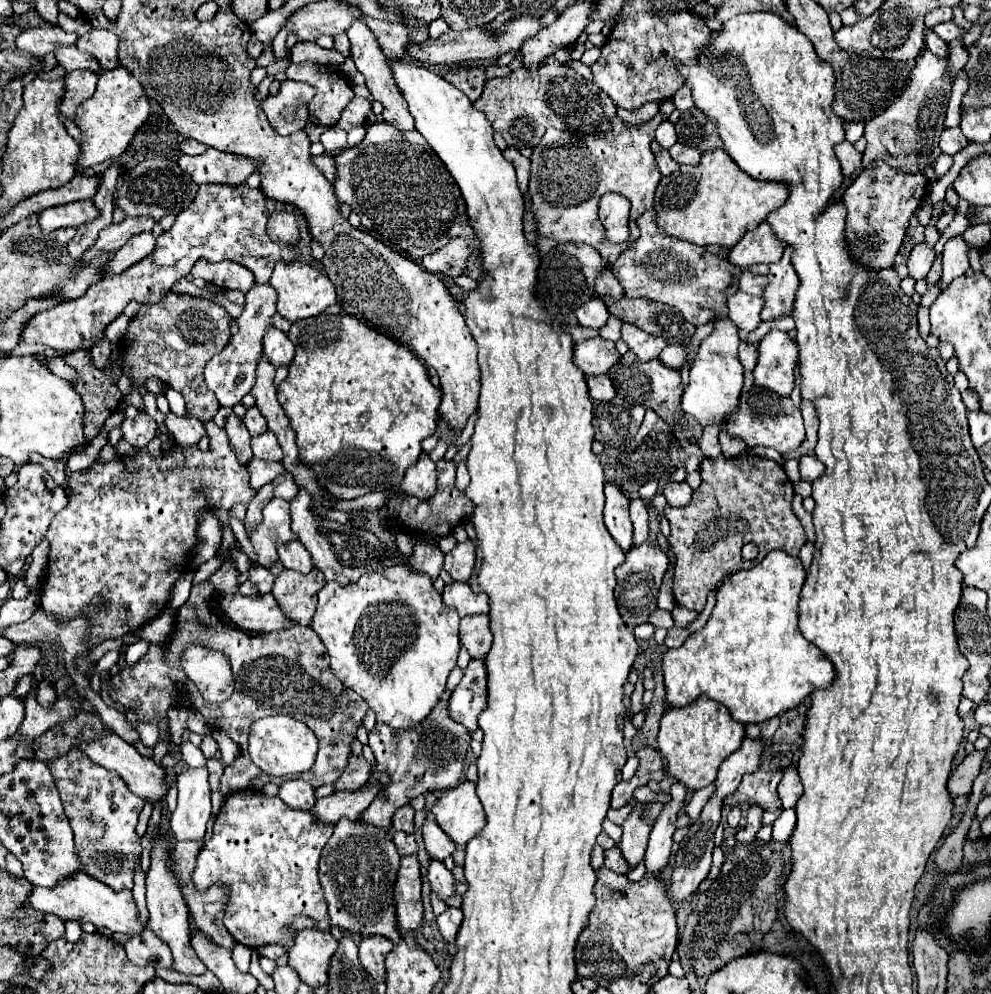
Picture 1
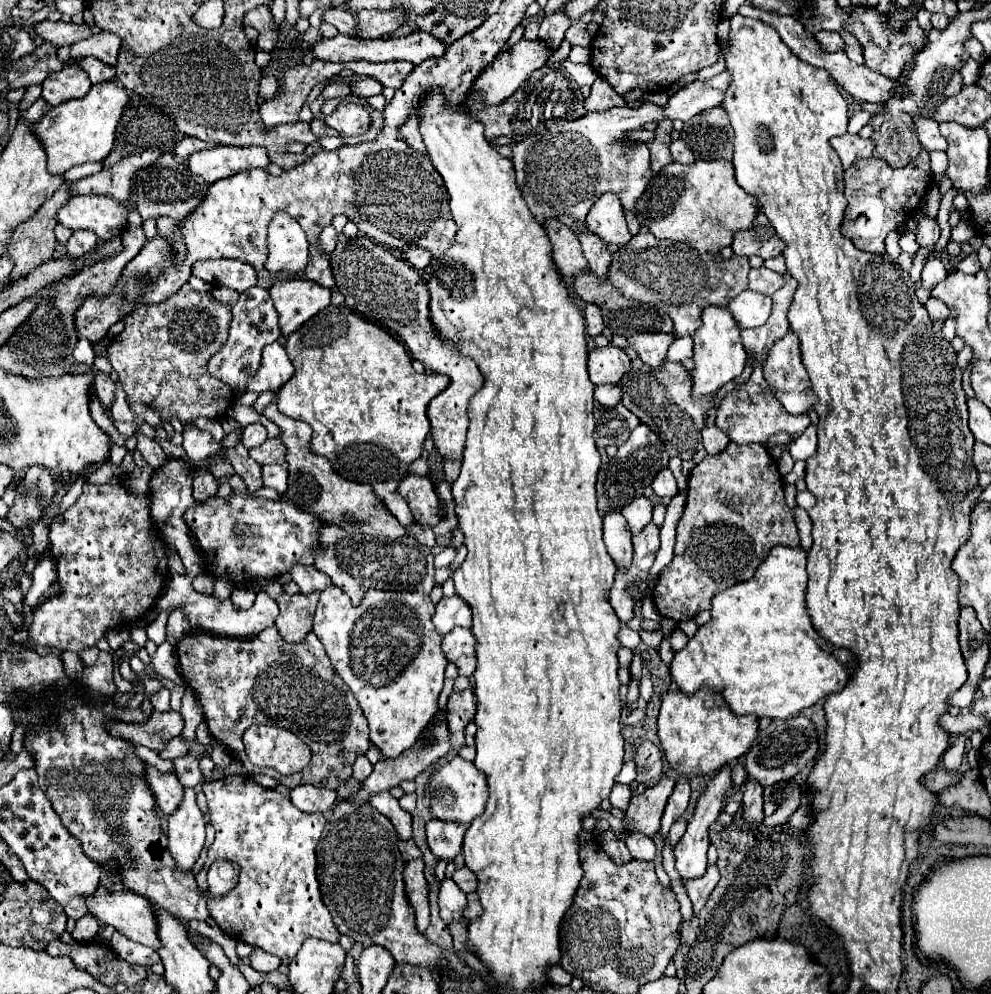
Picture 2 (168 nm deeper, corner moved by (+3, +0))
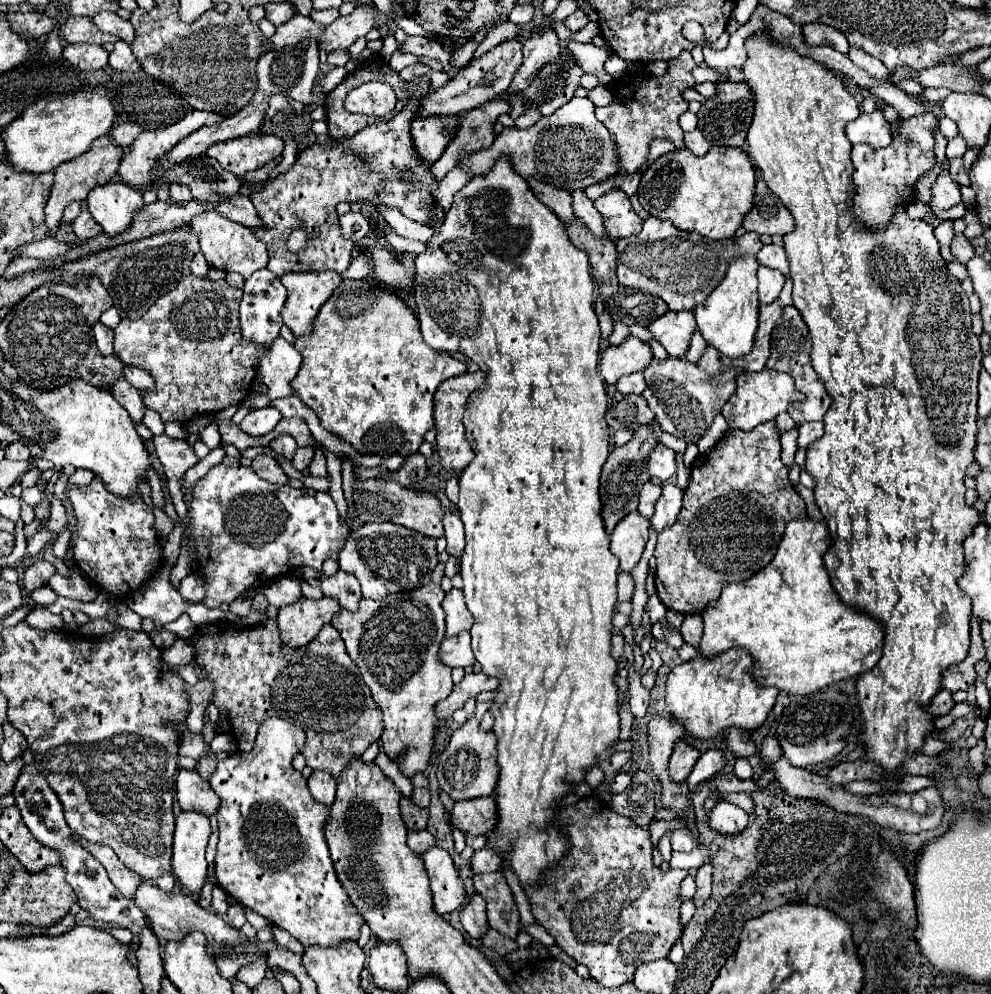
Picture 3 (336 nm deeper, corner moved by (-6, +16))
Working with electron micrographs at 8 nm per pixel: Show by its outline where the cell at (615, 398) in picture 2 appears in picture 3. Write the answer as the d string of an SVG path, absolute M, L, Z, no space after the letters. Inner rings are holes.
M628 374L628 376L622 376L616 384L616 388L622 392L622 394L642 394L644 392L644 386L646 386L646 380L642 374Z

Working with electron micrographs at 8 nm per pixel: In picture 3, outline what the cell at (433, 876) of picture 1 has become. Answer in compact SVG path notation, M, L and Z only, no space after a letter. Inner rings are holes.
M474 894L472 900L462 908L460 922L472 938L482 938L488 932L490 926L486 918L486 902L482 900L480 894Z

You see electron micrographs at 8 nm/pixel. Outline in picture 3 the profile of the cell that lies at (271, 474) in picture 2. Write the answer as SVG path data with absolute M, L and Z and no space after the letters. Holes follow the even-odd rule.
M310 446L308 448L298 448L294 458L292 458L292 466L302 472L302 470L306 470L310 466L312 458L314 458L314 448L310 448Z

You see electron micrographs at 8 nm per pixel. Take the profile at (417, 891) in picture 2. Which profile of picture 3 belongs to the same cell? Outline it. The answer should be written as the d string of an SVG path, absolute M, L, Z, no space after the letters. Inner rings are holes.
M430 848L422 854L422 860L430 876L436 912L440 916L446 916L458 910L466 902L466 890L452 856L442 848Z

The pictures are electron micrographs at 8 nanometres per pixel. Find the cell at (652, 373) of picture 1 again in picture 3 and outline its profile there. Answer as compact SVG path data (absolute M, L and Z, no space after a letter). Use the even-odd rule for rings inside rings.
M654 358L642 374L648 384L642 396L646 398L650 410L656 414L656 422L660 424L660 428L676 438L694 444L708 432L714 416L720 414L722 406L736 392L736 372L728 370L718 376L708 376L696 364L680 358Z

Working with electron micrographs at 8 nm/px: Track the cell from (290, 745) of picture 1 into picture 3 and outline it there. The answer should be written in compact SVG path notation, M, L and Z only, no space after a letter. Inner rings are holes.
M268 718L260 724L260 730L258 730L258 738L254 742L254 748L250 752L234 752L230 754L228 758L220 760L216 764L216 770L210 778L210 788L220 796L222 800L222 806L218 810L218 834L220 834L220 840L218 840L218 852L216 852L216 880L218 884L234 898L238 898L242 902L242 906L248 906L252 910L256 910L258 914L262 914L270 924L290 932L296 940L300 940L304 946L338 946L342 944L344 940L358 940L360 938L360 926L364 924L364 918L358 914L358 908L354 908L354 904L348 900L348 892L344 892L342 884L338 882L336 878L336 872L334 872L334 864L332 864L332 858L330 858L330 852L328 852L328 846L326 846L326 838L324 838L324 826L326 826L326 820L328 820L328 814L330 814L330 808L324 806L324 804L318 804L312 794L308 792L308 786L306 786L306 778L296 772L292 768L292 758L294 754L298 754L304 746L306 738L304 738L304 732L282 720L282 718Z

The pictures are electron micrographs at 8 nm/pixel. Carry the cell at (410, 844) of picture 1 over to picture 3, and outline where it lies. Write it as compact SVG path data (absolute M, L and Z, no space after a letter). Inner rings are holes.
M422 830L422 832L408 832L408 846L410 846L412 852L422 856L422 852L436 846L436 842L434 842L434 836L428 830Z

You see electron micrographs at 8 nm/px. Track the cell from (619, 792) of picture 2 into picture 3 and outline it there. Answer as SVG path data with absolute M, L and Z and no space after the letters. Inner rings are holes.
M616 774L616 778L610 782L610 792L612 794L618 794L618 792L622 792L626 786L630 784L630 774Z

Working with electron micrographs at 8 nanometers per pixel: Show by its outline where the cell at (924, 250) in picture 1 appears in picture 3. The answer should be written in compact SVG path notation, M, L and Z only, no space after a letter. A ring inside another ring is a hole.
M946 164L942 174L932 184L930 206L938 214L938 212L944 212L944 210L948 210L948 208L952 208L956 204L960 204L960 186L952 180L950 164Z

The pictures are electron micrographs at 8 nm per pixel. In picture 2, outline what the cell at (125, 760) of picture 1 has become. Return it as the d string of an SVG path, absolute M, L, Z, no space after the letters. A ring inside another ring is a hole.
M145 764L145 780L147 780L147 786L151 788L151 794L155 796L157 808L169 816L181 802L181 796L183 796L181 782L177 780L175 774L159 772L151 764Z

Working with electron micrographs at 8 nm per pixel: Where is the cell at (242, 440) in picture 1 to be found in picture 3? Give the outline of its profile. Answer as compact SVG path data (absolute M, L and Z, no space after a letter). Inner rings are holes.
M258 456L252 462L252 468L258 476L262 476L264 480L272 482L272 484L288 484L288 476L284 474L284 470L278 466L276 460L272 460L270 456Z

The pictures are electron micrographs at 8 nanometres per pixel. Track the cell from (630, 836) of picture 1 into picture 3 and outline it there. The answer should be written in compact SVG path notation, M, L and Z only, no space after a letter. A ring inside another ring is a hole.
M680 740L676 746L674 746L674 752L672 752L672 758L670 758L670 776L674 782L684 782L688 778L688 772L692 772L696 760L700 758L700 752L692 746L686 744L686 740Z

